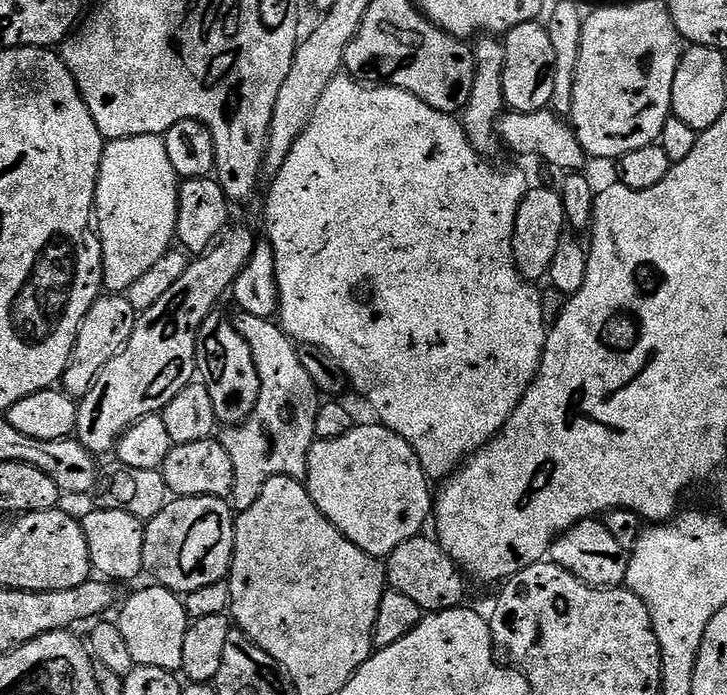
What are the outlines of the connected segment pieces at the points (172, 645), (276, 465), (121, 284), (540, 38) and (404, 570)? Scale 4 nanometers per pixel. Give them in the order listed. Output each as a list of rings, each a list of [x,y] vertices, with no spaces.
[[[140,588],[124,605],[121,603],[118,623],[122,638],[136,666],[154,666],[158,670],[179,673],[182,669],[182,646],[190,623],[183,599],[169,588]]]
[[[237,311],[234,323],[238,334],[249,344],[253,352],[254,366],[257,367],[260,379],[260,393],[257,405],[244,422],[223,429],[222,443],[226,454],[230,454],[230,462],[234,462],[234,490],[230,504],[237,513],[244,512],[258,498],[262,486],[275,476],[292,476],[303,481],[308,475],[308,455],[312,441],[317,439],[315,432],[316,412],[322,403],[321,393],[316,383],[306,374],[306,366],[302,366],[297,345],[291,336],[280,327],[275,319],[256,318],[254,314]]]
[[[131,136],[105,143],[96,183],[94,227],[102,246],[104,288],[109,293],[127,293],[127,288],[134,287],[174,244],[181,183],[181,177],[176,175],[174,165],[170,163],[170,154],[166,154],[163,136]]]
[[[543,23],[523,24],[507,33],[504,46],[504,103],[513,112],[543,112],[551,105],[555,86],[555,54]]]
[[[421,534],[410,538],[410,542],[402,542],[398,550],[394,550],[386,558],[386,584],[391,591],[406,594],[414,602],[418,602],[421,613],[441,612],[451,608],[459,608],[465,603],[465,573],[460,565],[444,553],[444,547],[435,539]]]

